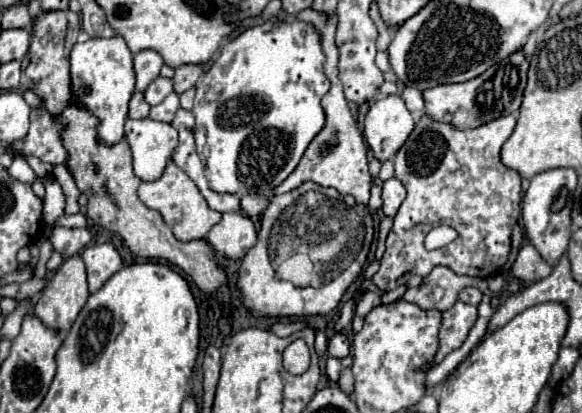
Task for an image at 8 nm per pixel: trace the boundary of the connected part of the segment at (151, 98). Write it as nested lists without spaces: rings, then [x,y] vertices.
[[[158,77],[158,79],[154,79],[154,81],[148,85],[148,89],[144,91],[144,99],[146,99],[146,103],[148,103],[150,107],[154,107],[154,105],[162,103],[164,97],[170,95],[170,93],[172,93],[172,81],[170,81],[170,79],[164,79],[164,77]]]

